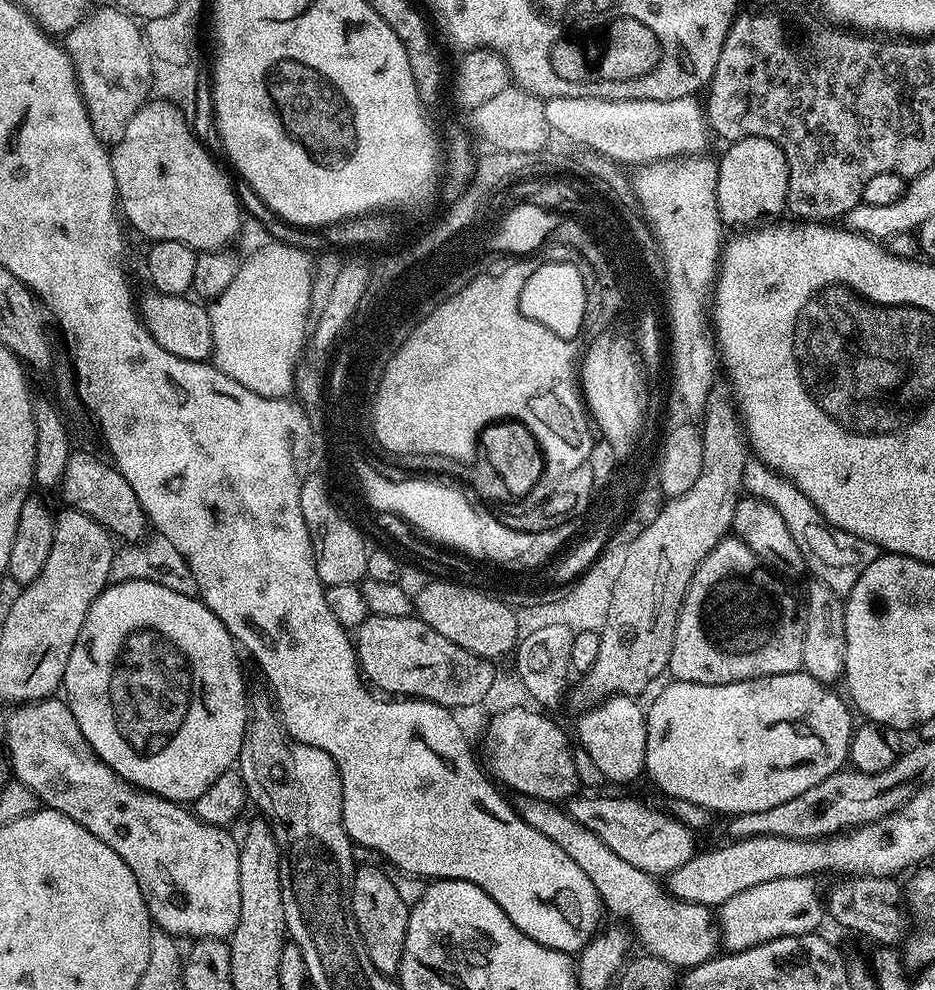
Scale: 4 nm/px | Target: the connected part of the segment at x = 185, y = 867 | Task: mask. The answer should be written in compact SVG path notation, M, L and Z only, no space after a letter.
M63 699L33 700L27 704L13 707L11 710L13 712L8 716L9 758L7 757L10 761L11 775L26 786L30 786L30 790L34 790L34 794L39 798L43 807L58 810L62 814L66 814L66 818L74 818L74 822L78 822L78 826L86 826L86 830L90 830L90 834L94 834L94 838L106 842L106 846L110 846L110 850L114 850L114 854L118 854L118 858L122 858L122 862L126 862L126 866L130 866L134 878L138 878L138 890L142 890L142 898L148 904L148 912L152 916L155 927L177 938L183 937L182 935L192 936L191 938L231 937L239 920L239 852L241 845L238 843L237 837L232 837L231 831L225 830L223 827L204 824L187 807L181 806L177 801L153 796L151 792L144 792L123 780L114 770L110 770L110 766L106 766L106 762L102 762L102 758L98 758L98 754L94 754L94 750L90 746L90 742L86 742L82 730L78 730L78 722L74 722L74 714L70 714L68 705Z

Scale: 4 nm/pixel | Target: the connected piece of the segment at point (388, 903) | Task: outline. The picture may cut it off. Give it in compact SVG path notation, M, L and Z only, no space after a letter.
M357 867L356 878L352 881L352 913L358 922L366 954L382 973L396 974L400 971L409 911L410 906L398 896L395 879L388 880L387 874L376 868Z

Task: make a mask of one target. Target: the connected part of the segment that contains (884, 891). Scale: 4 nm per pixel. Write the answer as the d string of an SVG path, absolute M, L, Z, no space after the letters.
M863 876L857 877L850 887L840 886L833 890L831 896L827 897L826 900L826 910L829 917L832 917L842 926L858 932L864 936L868 936L870 939L874 940L880 946L896 946L899 945L905 939L905 932L908 928L908 916L909 913L902 912L900 902L903 903L904 894L900 885L896 884L896 880L893 877L885 876Z

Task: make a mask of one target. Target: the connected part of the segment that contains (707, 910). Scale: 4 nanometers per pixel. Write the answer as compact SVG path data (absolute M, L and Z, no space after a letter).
M524 798L519 802L520 817L534 826L538 834L546 834L550 842L562 846L562 850L566 850L566 854L570 854L570 858L574 858L576 865L582 869L582 874L594 882L594 890L598 890L601 905L607 911L609 908L614 915L632 922L644 947L641 949L647 955L662 958L662 962L677 970L693 968L717 955L722 944L722 929L709 905L690 904L671 898L655 875L643 872L614 854L596 834L580 825L553 801Z

